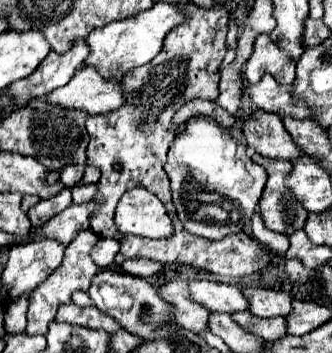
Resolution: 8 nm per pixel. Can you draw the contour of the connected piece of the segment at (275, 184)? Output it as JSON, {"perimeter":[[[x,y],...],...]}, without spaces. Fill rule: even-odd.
{"perimeter":[[[255,153],[251,159],[267,171],[267,185],[259,199],[259,211],[265,227],[285,235],[293,235],[295,231],[303,229],[309,213],[285,185],[285,179],[293,171],[293,163],[259,157],[259,153]]]}

